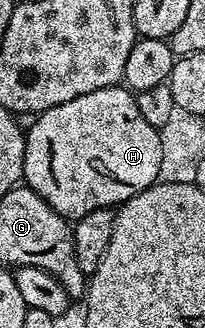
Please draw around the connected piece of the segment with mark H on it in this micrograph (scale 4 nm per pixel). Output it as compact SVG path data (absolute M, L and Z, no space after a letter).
M115 86L104 90L92 90L92 94L80 94L64 106L41 113L26 132L26 153L24 154L25 187L30 188L56 214L73 222L92 210L120 206L136 193L159 183L161 162L161 134L140 114L135 93L125 86Z

